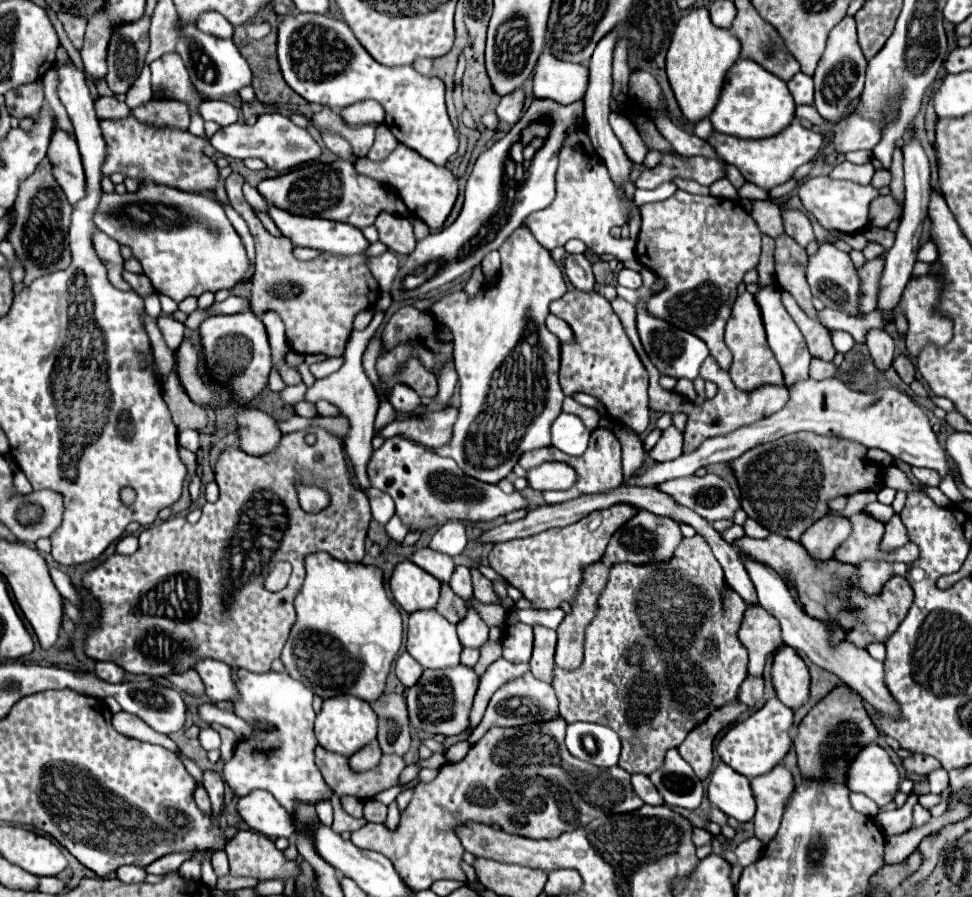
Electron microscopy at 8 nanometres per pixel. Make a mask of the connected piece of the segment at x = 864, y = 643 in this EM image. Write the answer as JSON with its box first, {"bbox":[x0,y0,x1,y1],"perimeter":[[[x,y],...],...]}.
{"bbox":[734,535,914,649],"perimeter":[[[744,535],[736,539],[734,545],[738,547],[738,551],[744,551],[744,555],[752,555],[752,559],[768,563],[768,567],[772,567],[784,579],[784,583],[792,579],[792,587],[796,587],[804,611],[822,623],[836,623],[838,627],[842,627],[846,631],[846,641],[852,641],[852,645],[860,649],[866,649],[870,643],[884,643],[898,629],[914,600],[913,589],[906,577],[892,575],[892,579],[884,583],[884,589],[880,589],[880,593],[868,595],[860,587],[856,565],[844,565],[838,559],[812,559],[800,543],[784,539],[780,535],[770,535],[766,539],[752,539]]]}

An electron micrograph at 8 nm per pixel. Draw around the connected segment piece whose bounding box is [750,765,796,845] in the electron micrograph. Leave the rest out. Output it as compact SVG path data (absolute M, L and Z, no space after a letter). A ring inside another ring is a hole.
M778 765L766 775L754 777L750 781L758 809L754 815L754 835L767 845L776 835L780 827L780 819L784 813L784 807L788 799L792 797L792 791L796 789L792 773Z

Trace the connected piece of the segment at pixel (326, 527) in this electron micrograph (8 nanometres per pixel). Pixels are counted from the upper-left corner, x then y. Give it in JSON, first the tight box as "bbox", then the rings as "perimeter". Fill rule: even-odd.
{"bbox":[82,429,372,677],"perimeter":[[[310,429],[310,433],[316,435],[314,445],[306,443],[306,431],[286,433],[280,445],[262,457],[248,455],[242,449],[226,449],[214,465],[220,499],[202,507],[202,517],[196,525],[190,525],[186,517],[174,515],[160,525],[144,529],[136,553],[114,553],[102,565],[88,571],[82,581],[100,601],[102,617],[100,627],[92,629],[86,639],[86,655],[96,661],[114,661],[128,673],[148,677],[190,671],[200,659],[216,659],[232,669],[248,669],[252,673],[268,671],[272,661],[280,657],[296,621],[294,597],[304,583],[306,555],[326,551],[340,561],[362,561],[364,541],[372,519],[364,491],[354,487],[350,481],[342,439],[324,429]],[[296,479],[320,483],[320,487],[330,491],[330,505],[324,507],[324,511],[306,513],[296,495]],[[278,561],[292,563],[292,577],[288,587],[272,593],[264,587],[264,579],[268,575],[268,565],[276,565]],[[186,579],[198,583],[198,613],[196,591],[176,591],[176,587],[184,585]]]}

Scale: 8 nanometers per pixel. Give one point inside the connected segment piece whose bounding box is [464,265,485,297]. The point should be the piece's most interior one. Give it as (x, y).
(472, 287)

